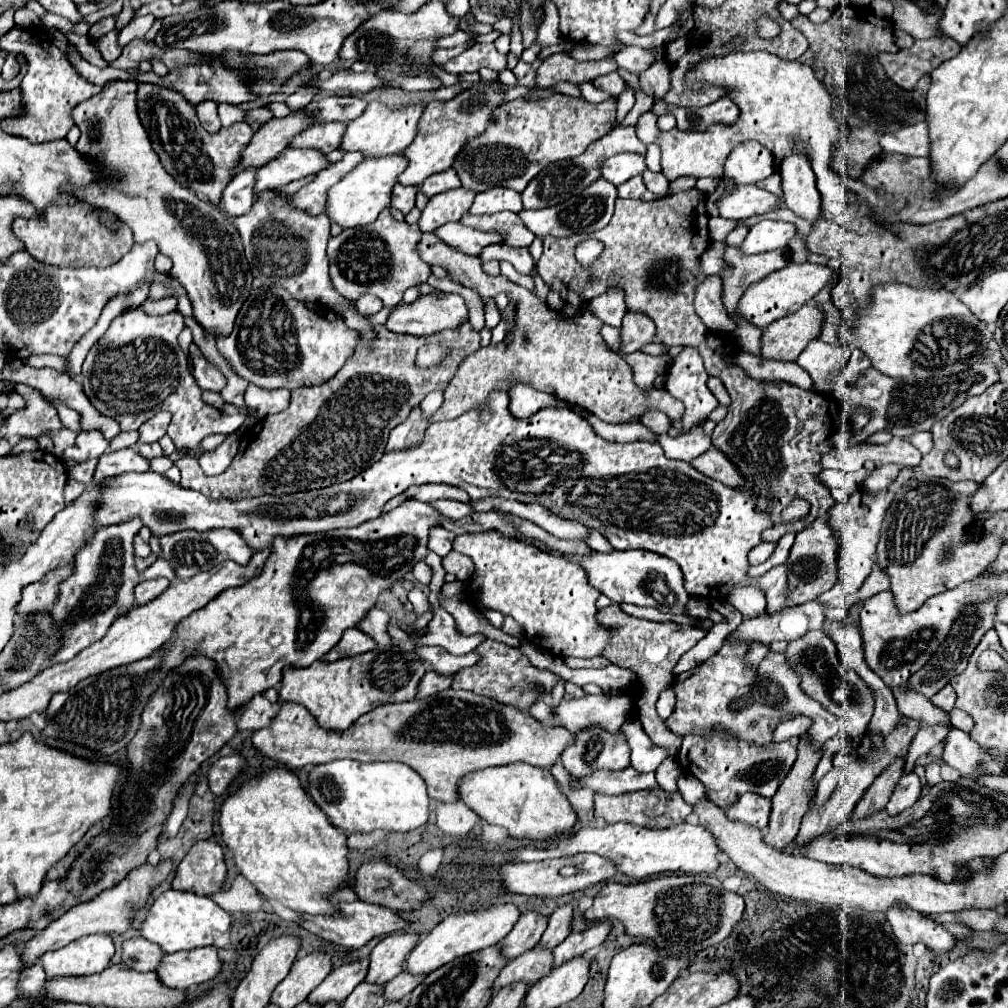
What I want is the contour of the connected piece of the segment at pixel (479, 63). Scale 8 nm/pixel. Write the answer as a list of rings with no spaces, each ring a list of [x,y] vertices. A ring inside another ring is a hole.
[[[477,43],[459,57],[455,57],[455,61],[449,61],[443,69],[449,73],[465,73],[465,71],[479,71],[481,67],[501,71],[507,67],[507,59],[495,49],[493,43]]]

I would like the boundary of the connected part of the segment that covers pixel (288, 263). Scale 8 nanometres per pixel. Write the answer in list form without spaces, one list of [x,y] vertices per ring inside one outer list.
[[[267,189],[259,193],[249,213],[233,217],[233,225],[241,235],[251,273],[257,281],[261,281],[261,285],[279,285],[299,301],[319,301],[327,307],[357,311],[355,301],[339,295],[329,279],[325,249],[331,237],[331,221],[327,215],[309,215],[297,207],[291,207],[291,195]]]

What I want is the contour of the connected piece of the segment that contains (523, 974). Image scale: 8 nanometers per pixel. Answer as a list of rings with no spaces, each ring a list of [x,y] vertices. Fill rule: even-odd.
[[[535,947],[503,967],[503,971],[499,973],[499,977],[493,983],[493,993],[501,991],[503,987],[517,983],[517,981],[523,981],[523,983],[527,983],[527,987],[531,987],[533,983],[537,983],[551,971],[551,965],[553,965],[551,951]]]

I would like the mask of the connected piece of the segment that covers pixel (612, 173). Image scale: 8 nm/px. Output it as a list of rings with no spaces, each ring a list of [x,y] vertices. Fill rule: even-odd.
[[[619,153],[615,157],[609,157],[601,165],[601,177],[611,181],[613,185],[619,185],[619,183],[625,183],[629,177],[643,175],[645,169],[647,169],[647,165],[645,165],[643,155],[639,155],[639,153]]]

